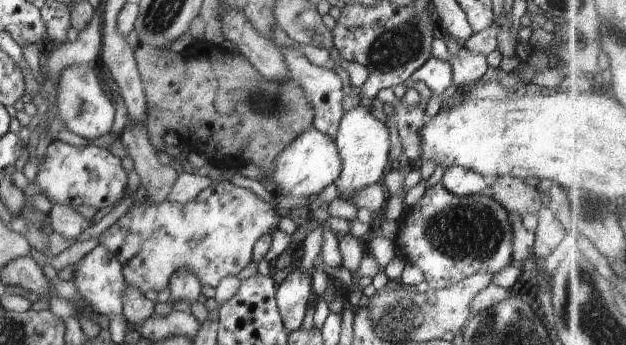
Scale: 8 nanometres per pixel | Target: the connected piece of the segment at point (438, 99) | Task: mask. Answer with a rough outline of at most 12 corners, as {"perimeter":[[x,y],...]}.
{"perimeter":[[431,55],[410,79],[432,91],[428,118],[446,104],[444,91],[452,85],[449,60]]}

